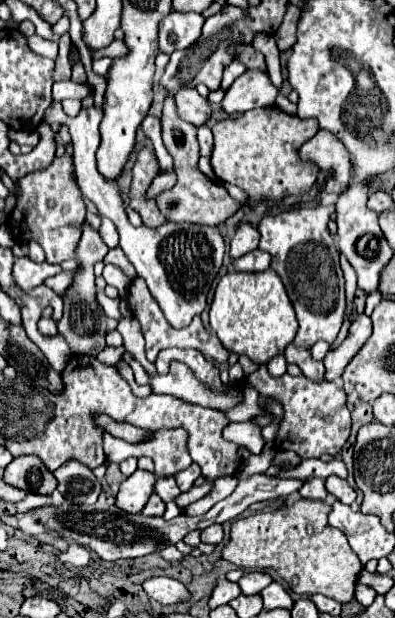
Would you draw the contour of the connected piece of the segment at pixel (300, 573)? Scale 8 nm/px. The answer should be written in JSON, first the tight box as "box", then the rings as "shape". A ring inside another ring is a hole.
{"box":[222,500,362,602],"shape":[[[296,500],[290,506],[282,506],[272,512],[260,512],[248,518],[240,518],[232,524],[230,532],[230,542],[222,550],[222,558],[236,564],[238,568],[244,570],[256,570],[256,568],[274,568],[286,584],[296,592],[296,594],[324,594],[330,596],[338,602],[350,602],[354,598],[354,584],[358,580],[358,572],[362,568],[358,556],[352,552],[346,536],[328,524],[328,512],[330,506],[322,500]]]}

